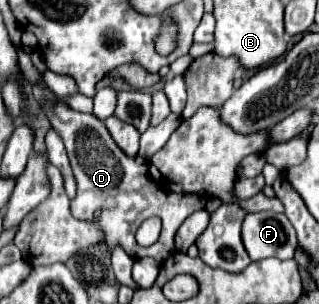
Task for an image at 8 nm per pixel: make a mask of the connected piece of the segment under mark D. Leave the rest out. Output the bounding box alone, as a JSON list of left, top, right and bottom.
[45,103,205,263]

